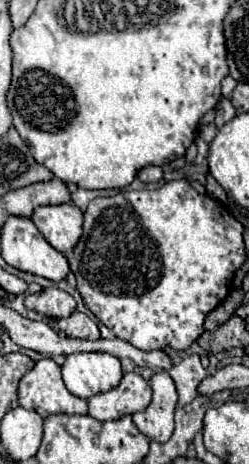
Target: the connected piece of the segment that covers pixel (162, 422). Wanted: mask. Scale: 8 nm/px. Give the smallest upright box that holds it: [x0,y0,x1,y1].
[133,370,177,442]

